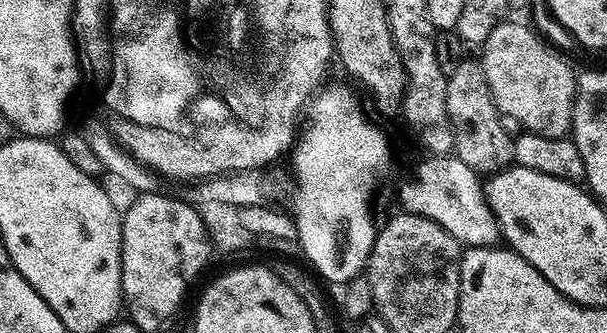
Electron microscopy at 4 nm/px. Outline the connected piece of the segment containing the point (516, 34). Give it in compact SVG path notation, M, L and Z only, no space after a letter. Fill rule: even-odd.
M503 19L480 46L484 79L488 79L499 114L506 119L511 117L525 132L565 137L574 119L576 69L528 26L510 20Z

